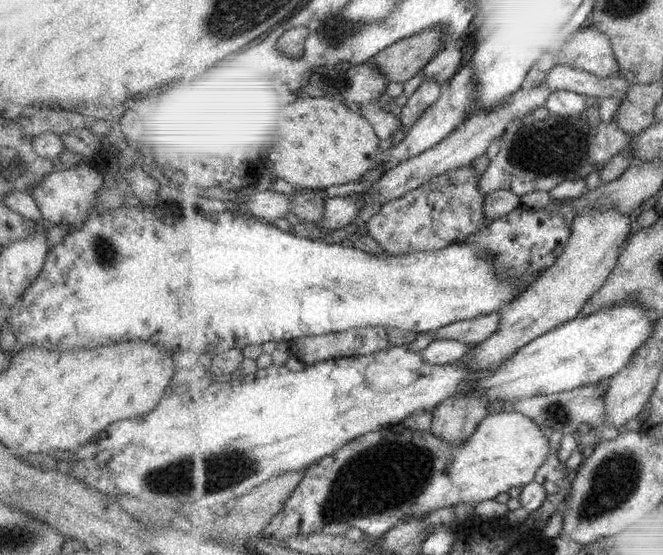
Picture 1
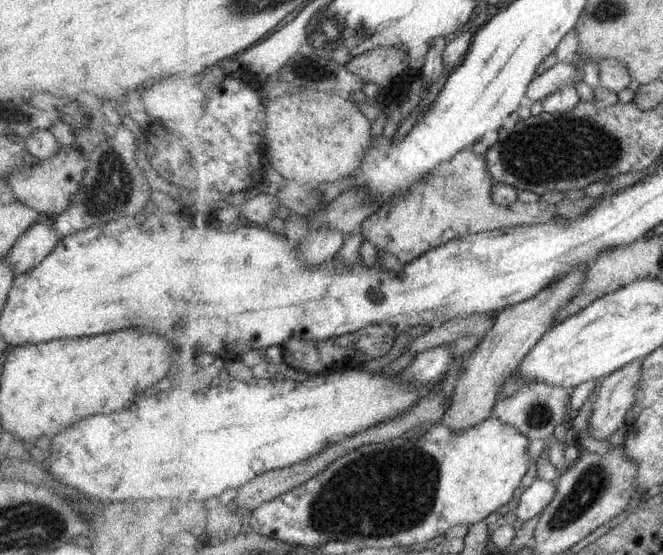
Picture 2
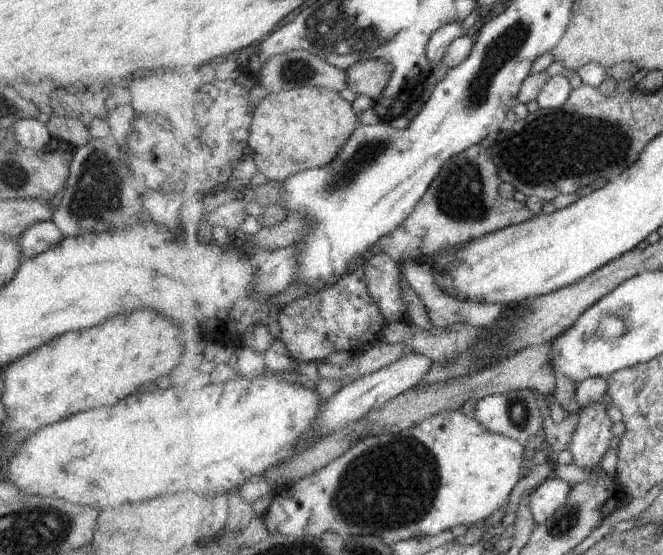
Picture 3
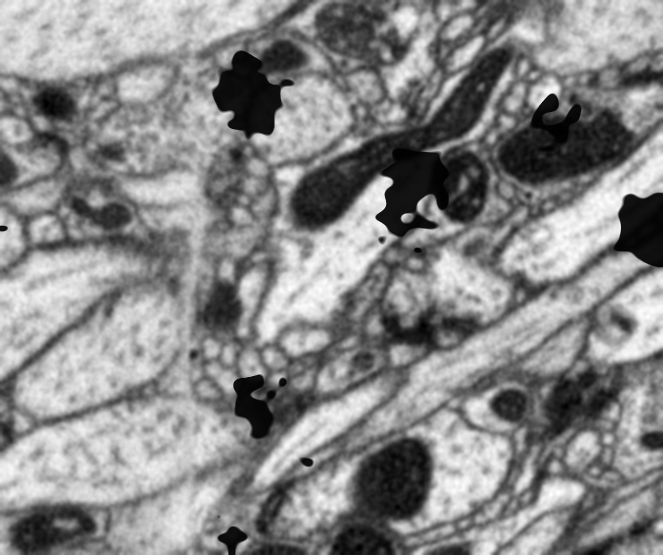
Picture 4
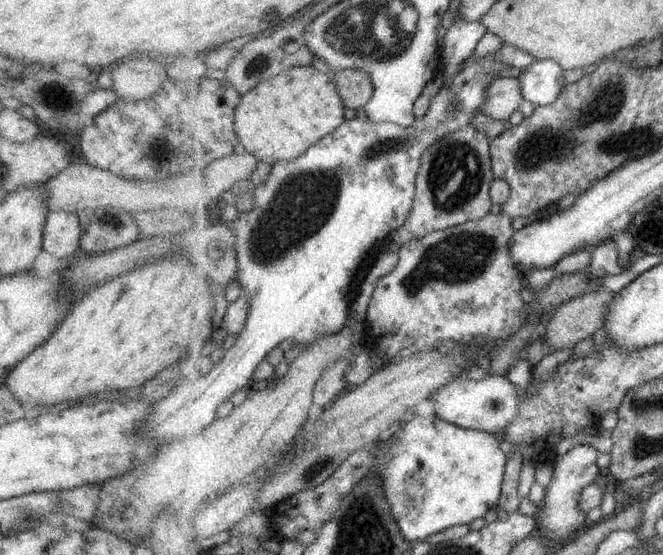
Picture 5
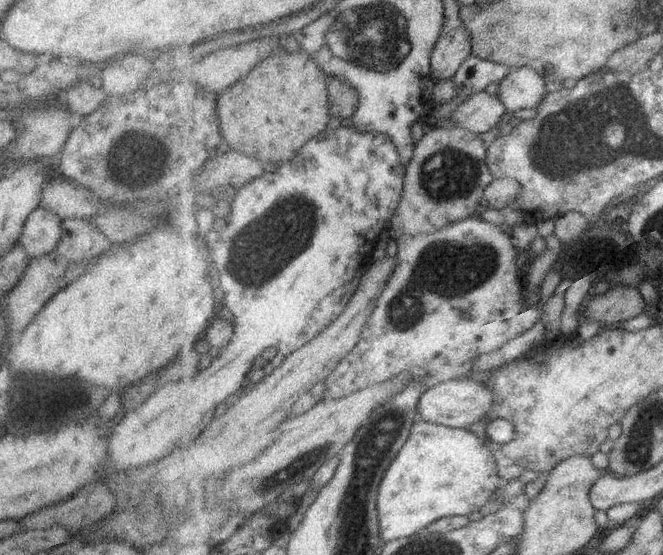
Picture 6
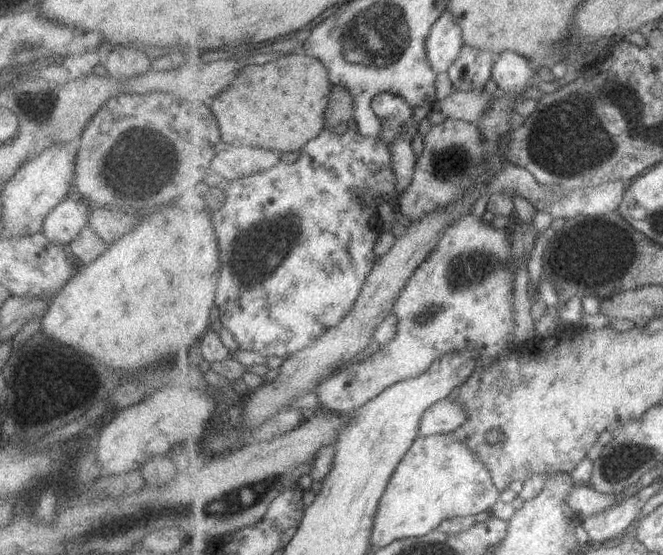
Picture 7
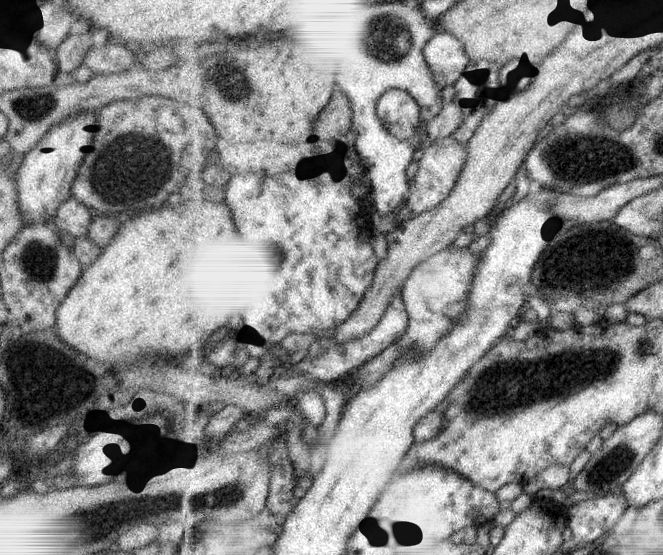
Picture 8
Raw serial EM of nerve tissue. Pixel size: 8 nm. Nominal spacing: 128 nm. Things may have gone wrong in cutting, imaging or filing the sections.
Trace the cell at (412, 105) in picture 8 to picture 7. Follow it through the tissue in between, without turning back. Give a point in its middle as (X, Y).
(294, 252)

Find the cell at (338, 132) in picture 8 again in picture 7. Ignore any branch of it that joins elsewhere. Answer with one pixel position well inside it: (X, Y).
(341, 111)

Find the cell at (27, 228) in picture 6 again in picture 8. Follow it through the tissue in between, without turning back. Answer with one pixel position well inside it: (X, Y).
(71, 217)

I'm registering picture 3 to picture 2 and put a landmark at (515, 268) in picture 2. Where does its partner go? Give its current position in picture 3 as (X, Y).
(514, 269)

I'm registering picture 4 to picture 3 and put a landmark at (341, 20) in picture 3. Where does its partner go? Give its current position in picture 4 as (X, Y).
(346, 18)

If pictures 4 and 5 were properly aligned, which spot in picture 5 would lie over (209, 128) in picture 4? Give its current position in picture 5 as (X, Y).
(208, 133)

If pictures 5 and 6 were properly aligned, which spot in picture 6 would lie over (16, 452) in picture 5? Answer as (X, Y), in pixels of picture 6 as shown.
(24, 467)

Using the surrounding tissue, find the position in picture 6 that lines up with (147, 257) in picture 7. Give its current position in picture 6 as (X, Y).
(140, 260)

